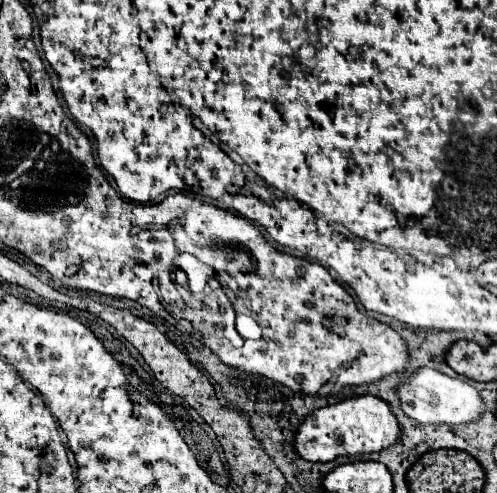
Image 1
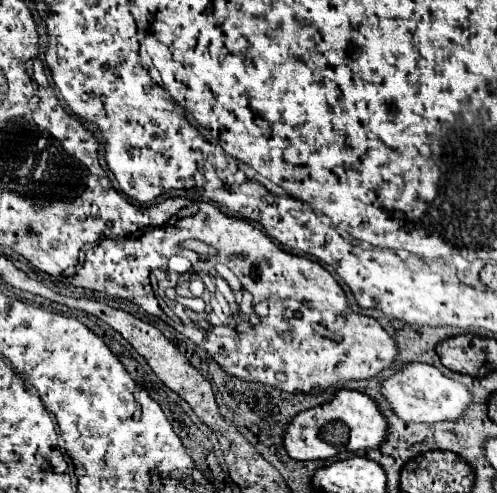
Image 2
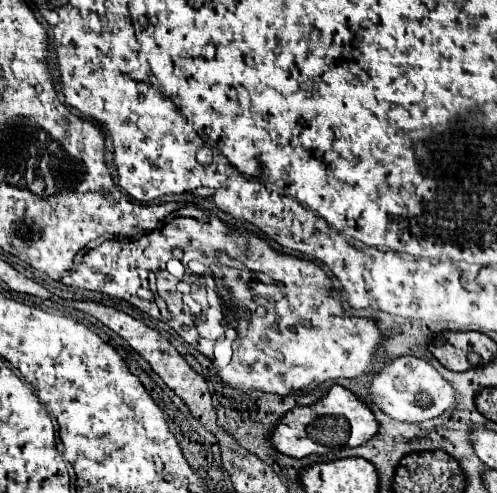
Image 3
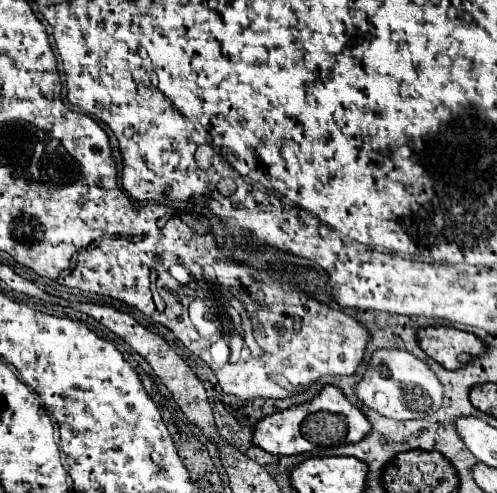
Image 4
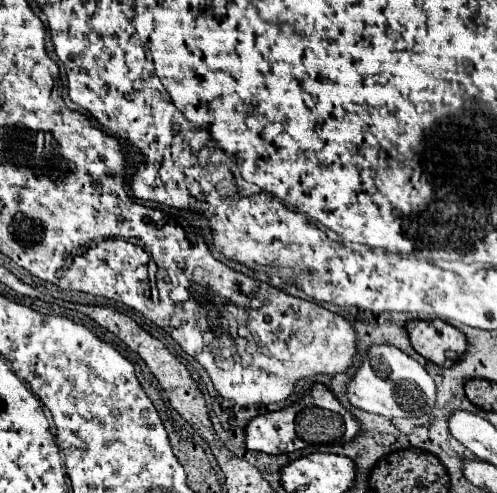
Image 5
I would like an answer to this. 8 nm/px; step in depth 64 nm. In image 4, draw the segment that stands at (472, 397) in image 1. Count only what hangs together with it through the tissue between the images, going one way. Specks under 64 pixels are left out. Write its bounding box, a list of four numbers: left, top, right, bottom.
[356,348,442,420]

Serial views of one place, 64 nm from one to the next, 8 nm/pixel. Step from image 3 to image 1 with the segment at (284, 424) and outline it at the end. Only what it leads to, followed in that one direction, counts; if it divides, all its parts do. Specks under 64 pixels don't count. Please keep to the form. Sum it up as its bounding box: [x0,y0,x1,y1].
[294,394,400,462]

